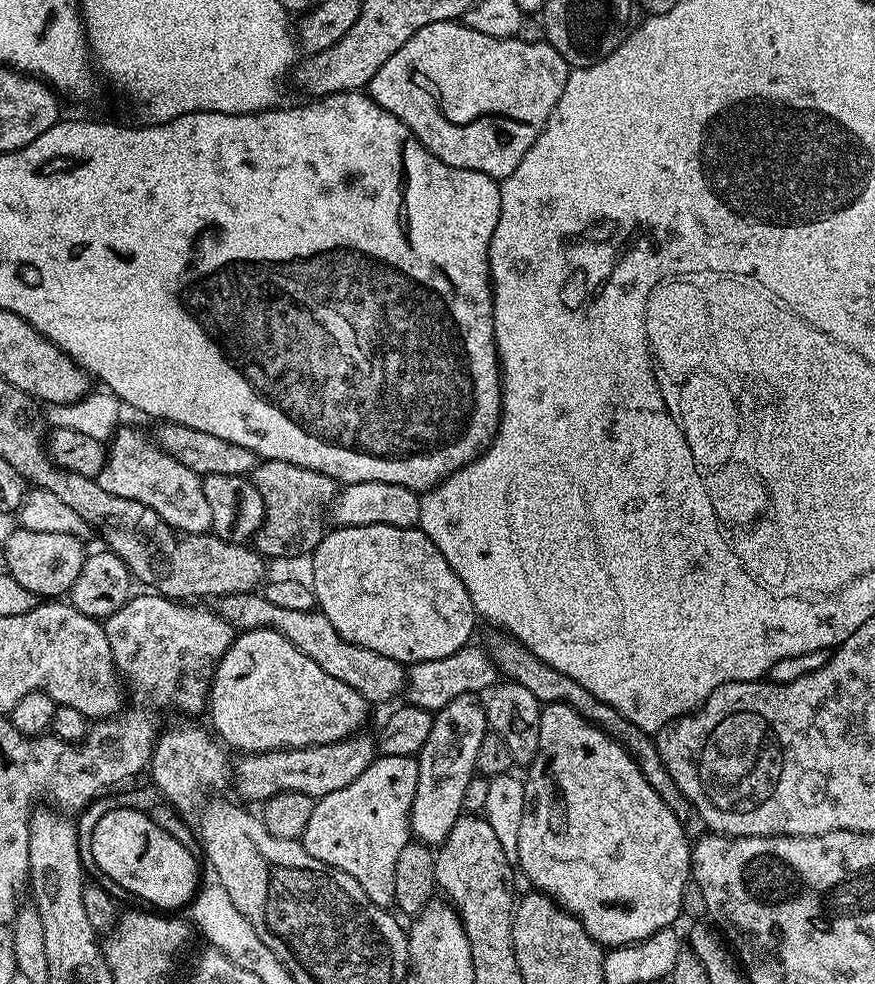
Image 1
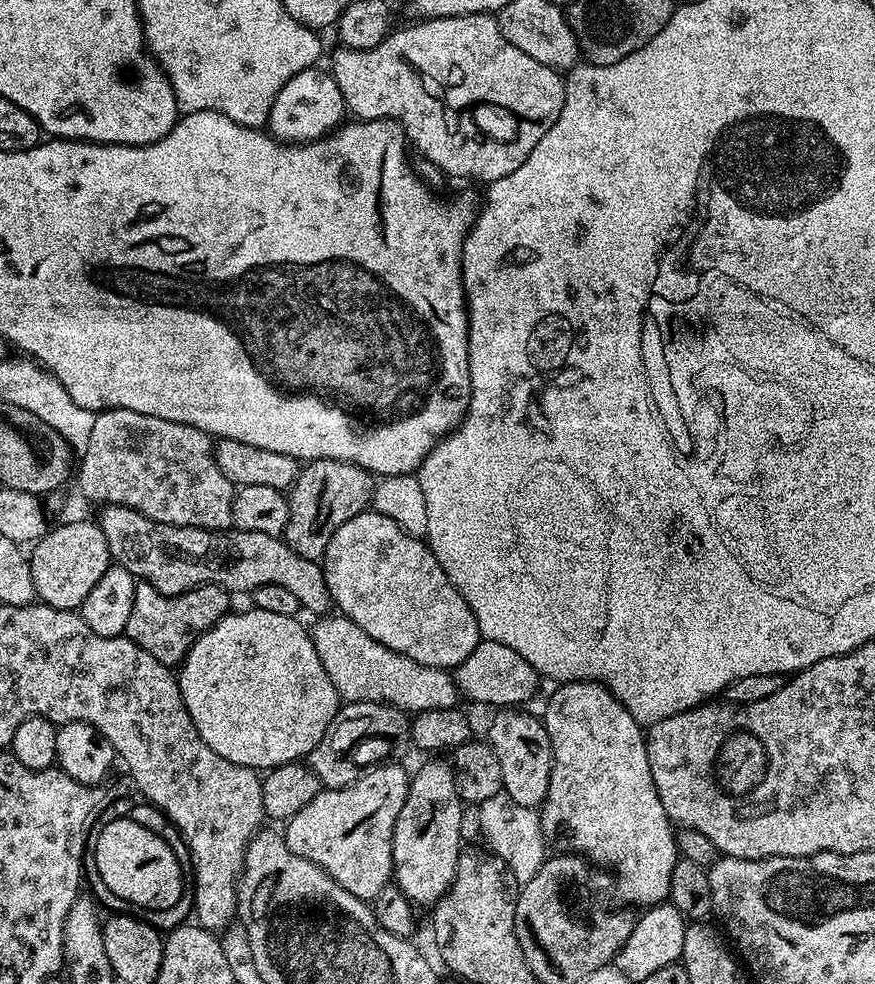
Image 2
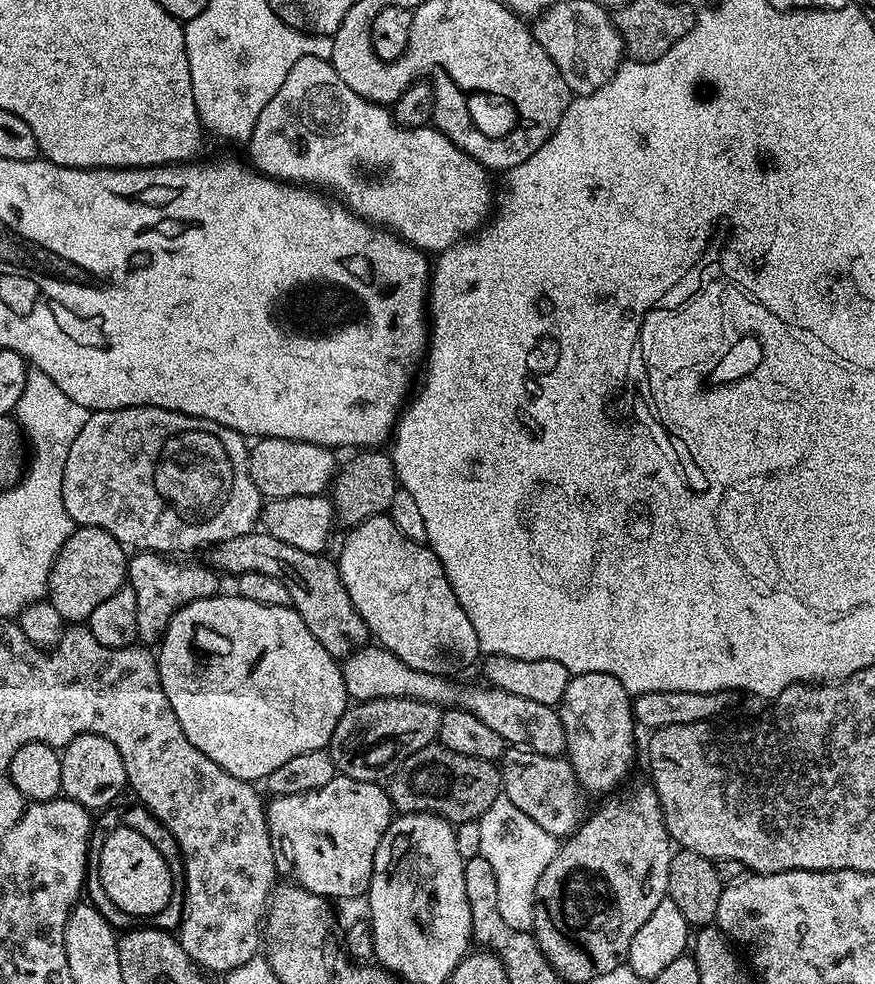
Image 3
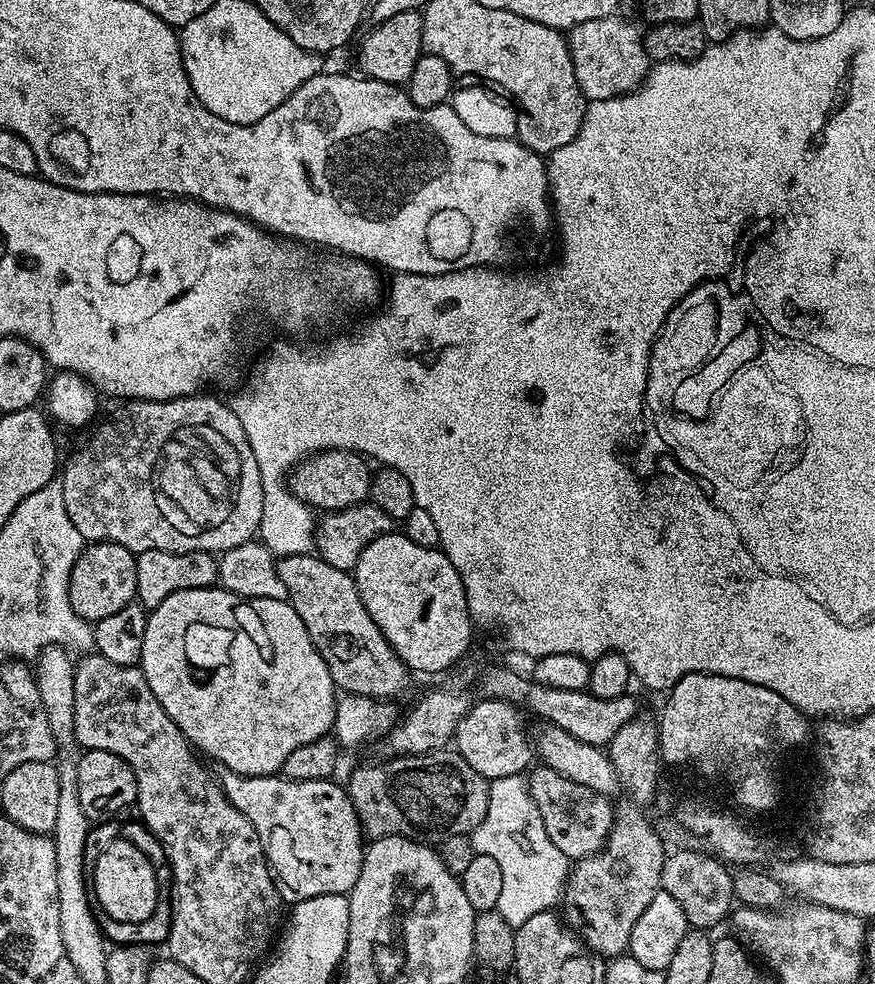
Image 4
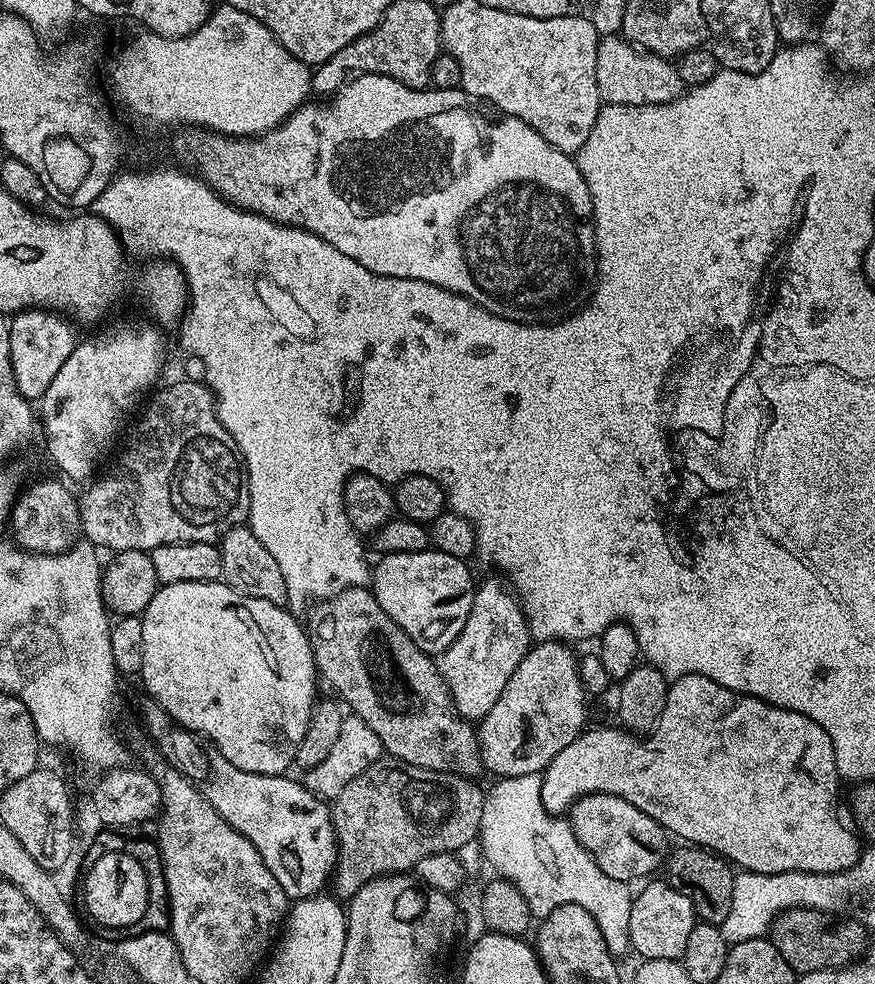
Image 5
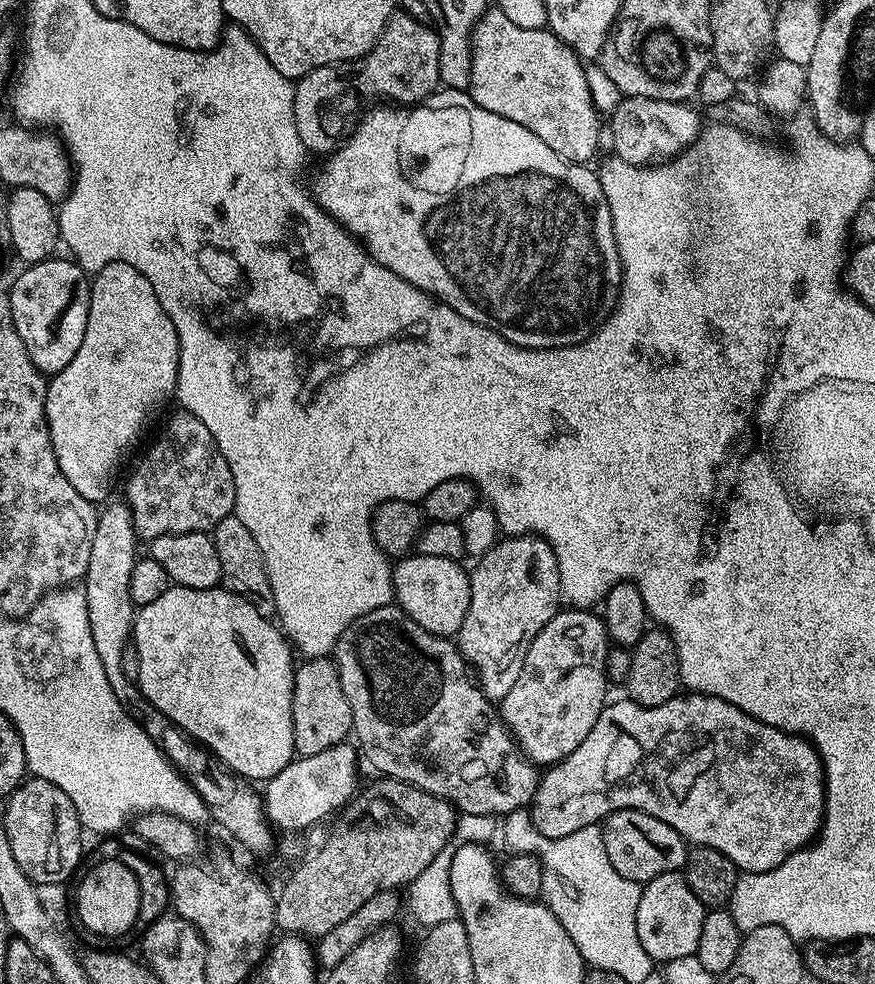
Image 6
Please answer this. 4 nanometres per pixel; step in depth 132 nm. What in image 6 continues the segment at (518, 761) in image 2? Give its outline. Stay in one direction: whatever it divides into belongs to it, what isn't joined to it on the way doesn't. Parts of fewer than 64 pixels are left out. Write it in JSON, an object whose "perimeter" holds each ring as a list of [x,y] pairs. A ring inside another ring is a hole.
{"perimeter":[[[633,808],[612,812],[603,817],[599,830],[602,843],[606,846],[606,855],[614,865],[614,870],[618,870],[622,878],[641,886],[667,872],[680,872],[687,862],[690,851],[688,841],[680,837],[674,826],[666,826],[666,822],[645,812]]]}

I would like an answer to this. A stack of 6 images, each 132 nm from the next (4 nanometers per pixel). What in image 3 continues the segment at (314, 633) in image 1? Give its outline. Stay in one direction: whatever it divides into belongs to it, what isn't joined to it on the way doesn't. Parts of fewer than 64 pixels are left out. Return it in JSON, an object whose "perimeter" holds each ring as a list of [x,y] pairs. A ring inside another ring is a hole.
{"perimeter":[[[379,646],[357,648],[355,652],[343,657],[342,667],[346,690],[353,701],[401,696],[407,700],[439,704],[444,710],[458,705],[462,710],[474,714],[474,718],[486,722],[486,726],[490,726],[490,730],[494,730],[494,734],[498,734],[505,745],[525,748],[534,754],[565,755],[566,730],[562,730],[562,718],[553,705],[533,702],[530,698],[522,698],[522,694],[510,694],[491,686],[460,689],[455,679],[414,670],[414,666],[406,666],[402,658]]]}

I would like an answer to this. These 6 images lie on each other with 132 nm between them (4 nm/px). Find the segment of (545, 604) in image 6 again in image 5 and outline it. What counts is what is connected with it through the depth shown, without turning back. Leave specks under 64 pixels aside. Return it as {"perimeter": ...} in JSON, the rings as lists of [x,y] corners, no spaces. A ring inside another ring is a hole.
{"perimeter":[[[484,580],[475,585],[474,599],[470,614],[466,614],[462,634],[458,634],[451,646],[438,656],[440,673],[452,694],[452,707],[469,722],[481,720],[490,706],[498,702],[502,690],[506,690],[506,682],[510,682],[510,674],[518,670],[530,647],[524,609],[513,589],[500,580]]]}

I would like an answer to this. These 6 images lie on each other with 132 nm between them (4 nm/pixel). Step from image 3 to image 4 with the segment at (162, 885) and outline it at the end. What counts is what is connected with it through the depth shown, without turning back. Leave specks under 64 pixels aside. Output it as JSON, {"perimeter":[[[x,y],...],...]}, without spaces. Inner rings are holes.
{"perimeter":[[[119,838],[109,840],[98,854],[98,866],[94,866],[94,874],[90,877],[90,892],[99,911],[110,914],[110,918],[118,922],[146,922],[146,918],[154,914],[154,906],[158,902],[158,882],[154,878],[154,866],[150,866],[150,858],[146,858],[146,854],[138,850],[138,846]]]}

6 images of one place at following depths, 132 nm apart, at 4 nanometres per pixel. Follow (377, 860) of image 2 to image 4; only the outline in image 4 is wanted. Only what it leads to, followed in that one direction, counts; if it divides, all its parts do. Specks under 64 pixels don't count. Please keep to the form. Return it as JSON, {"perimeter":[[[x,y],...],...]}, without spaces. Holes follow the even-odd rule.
{"perimeter":[[[223,766],[217,767],[214,775],[229,802],[238,810],[242,810],[242,814],[250,818],[250,826],[258,830],[264,856],[268,860],[276,888],[280,891],[281,901],[285,905],[291,906],[322,894],[342,896],[351,892],[362,870],[366,837],[348,796],[347,787],[343,783],[336,784],[335,779],[298,782],[286,779],[283,774],[243,776]]]}

